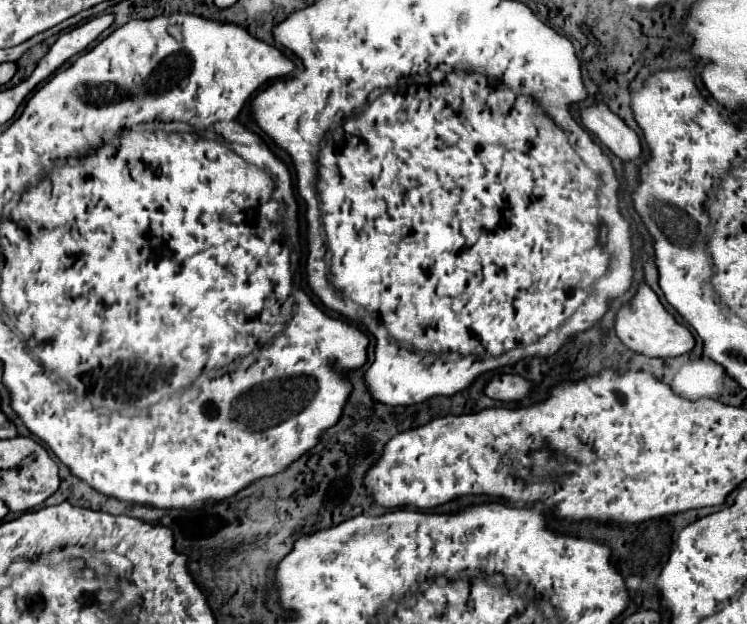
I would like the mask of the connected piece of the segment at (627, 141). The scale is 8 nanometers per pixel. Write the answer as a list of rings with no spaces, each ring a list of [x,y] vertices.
[[[604,103],[582,107],[580,119],[588,131],[592,131],[616,157],[624,161],[636,161],[642,157],[638,135]]]

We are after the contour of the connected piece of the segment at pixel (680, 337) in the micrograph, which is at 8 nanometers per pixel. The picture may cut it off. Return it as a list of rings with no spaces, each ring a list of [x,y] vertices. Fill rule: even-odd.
[[[640,283],[636,295],[618,309],[614,317],[614,329],[618,339],[632,351],[642,353],[646,357],[678,357],[682,353],[688,353],[694,347],[692,333],[680,325],[658,301],[656,293],[646,285]]]

